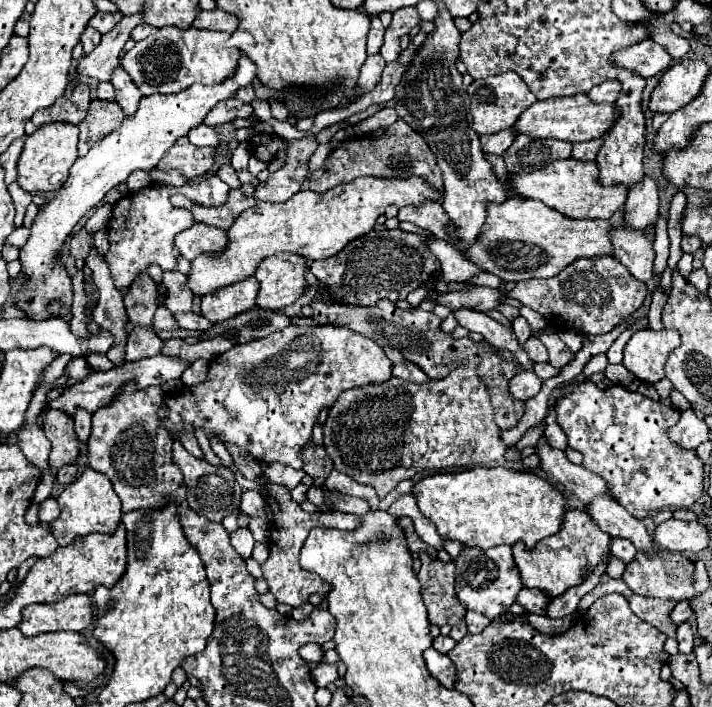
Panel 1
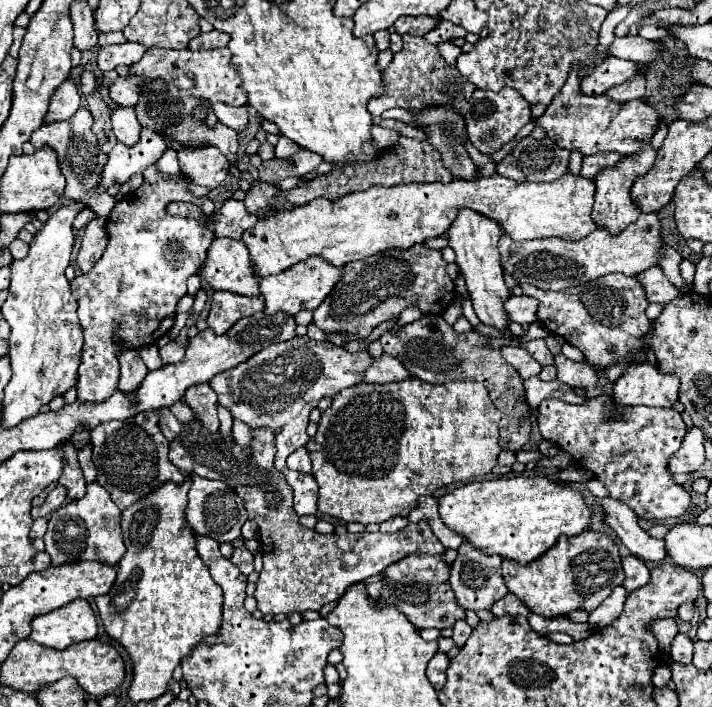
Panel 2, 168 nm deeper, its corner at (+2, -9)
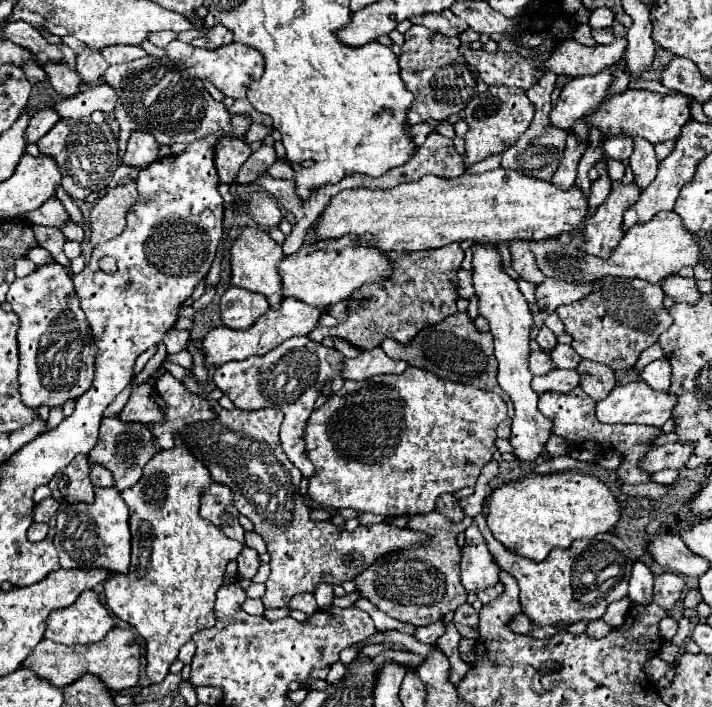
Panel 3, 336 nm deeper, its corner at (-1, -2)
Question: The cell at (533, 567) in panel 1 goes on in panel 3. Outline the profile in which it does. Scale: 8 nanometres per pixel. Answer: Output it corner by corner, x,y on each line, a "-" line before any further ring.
478,513
474,517
474,523
478,525
480,533
484,535
490,553
498,561
498,565
516,577
520,585
520,605
522,613
528,615
528,619
534,625
554,625
554,627
568,627
576,621
592,621
600,619
606,613
606,607
614,601
620,601
628,595
628,579
632,569
632,559
628,547
620,541
620,537
606,533
604,541
576,541
568,549
552,549
552,553
536,563
532,559
520,557
516,553
510,553
504,545
500,545
488,525
486,517

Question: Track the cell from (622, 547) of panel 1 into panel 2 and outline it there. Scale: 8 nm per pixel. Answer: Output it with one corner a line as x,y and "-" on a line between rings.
629,554
629,556
623,558
621,566
623,566
623,572
625,572
623,586
627,588
627,592
637,590
643,584
647,584
647,580
649,580
649,568
647,568
647,564
643,560
639,560
637,556

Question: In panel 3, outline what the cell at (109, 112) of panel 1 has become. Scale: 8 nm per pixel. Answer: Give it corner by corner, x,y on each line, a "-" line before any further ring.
86,47
82,53
76,55
76,69
82,73
82,77
92,85
100,79
100,75
108,69
108,63
100,55
100,51

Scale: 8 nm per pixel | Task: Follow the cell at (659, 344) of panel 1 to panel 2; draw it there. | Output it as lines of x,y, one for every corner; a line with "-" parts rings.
633,362
613,386
613,402
617,406
665,406
671,408
677,400
679,378
663,374
655,364

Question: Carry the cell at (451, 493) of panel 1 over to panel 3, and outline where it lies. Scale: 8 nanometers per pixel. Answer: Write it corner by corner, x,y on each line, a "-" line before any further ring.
564,471
550,475
530,475
516,483
504,483
492,491
488,497
488,527
506,549
528,557
532,561
542,561
554,547
570,547
578,539
594,539
598,533
610,533
620,521
620,505
614,493
596,477

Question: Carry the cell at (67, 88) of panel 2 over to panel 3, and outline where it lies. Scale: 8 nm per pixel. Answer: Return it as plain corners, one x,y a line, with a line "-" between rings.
40,109
38,113
34,113
30,117
30,123
26,129
26,145
38,143
38,139
44,137
58,121
60,121
60,117
58,117
58,113
54,113
54,109

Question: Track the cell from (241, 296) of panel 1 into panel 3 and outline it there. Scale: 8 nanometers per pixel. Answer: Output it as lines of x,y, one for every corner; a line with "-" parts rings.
230,287
222,299
220,299
220,309
222,309
222,321
230,329
250,329
258,317
262,317
270,305
262,293
252,293
240,287

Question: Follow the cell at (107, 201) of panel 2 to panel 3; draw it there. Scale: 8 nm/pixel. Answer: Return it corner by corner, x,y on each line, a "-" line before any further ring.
94,113
80,121
60,119
46,137
38,141
42,155
52,157
62,173
62,187
72,199
86,199
92,191
104,191
118,167
118,143
104,113

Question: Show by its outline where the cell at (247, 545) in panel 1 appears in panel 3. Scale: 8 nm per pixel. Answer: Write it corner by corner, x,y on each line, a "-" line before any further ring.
244,547
242,553
238,555
238,577
240,579
252,579
258,571
258,565
260,565
258,553
250,547

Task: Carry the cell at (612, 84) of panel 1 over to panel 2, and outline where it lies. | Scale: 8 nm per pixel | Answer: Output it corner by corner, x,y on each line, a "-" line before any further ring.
639,74
615,88
611,88
605,96
609,100
615,100
615,102
627,102
627,100
635,100
635,98
641,98
645,92
645,76

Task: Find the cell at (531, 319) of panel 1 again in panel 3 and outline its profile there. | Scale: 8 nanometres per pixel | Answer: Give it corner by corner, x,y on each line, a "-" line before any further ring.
556,345
550,351
550,357
552,357
554,365
560,369
576,369
582,361
582,357
574,351
572,345

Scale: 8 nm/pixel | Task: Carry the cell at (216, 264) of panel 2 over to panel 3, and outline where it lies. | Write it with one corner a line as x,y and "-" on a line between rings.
244,229
240,233
240,237
232,243
230,249
230,265
232,265
232,285
248,289
248,291
258,291
264,293
270,301
272,309
278,309
278,305
282,303
282,277
278,277
278,261
284,259
284,251
282,247
270,239
268,233
262,233
260,229

